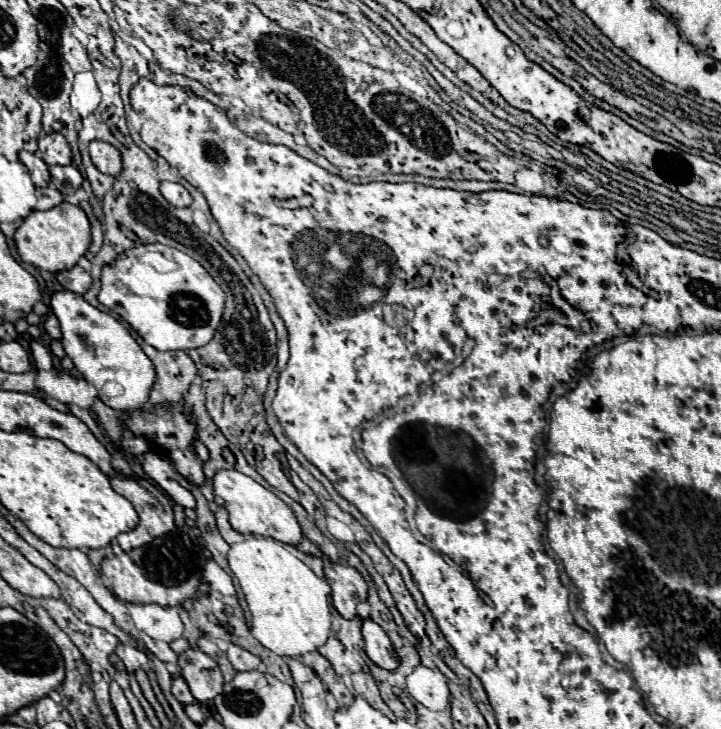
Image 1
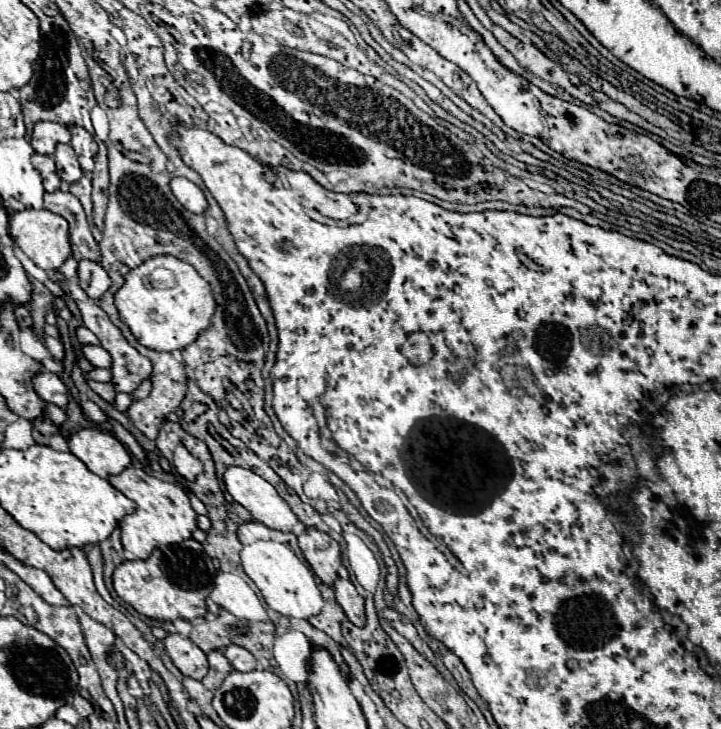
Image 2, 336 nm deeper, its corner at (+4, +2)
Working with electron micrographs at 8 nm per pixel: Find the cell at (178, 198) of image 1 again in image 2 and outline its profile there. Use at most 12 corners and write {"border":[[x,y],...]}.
{"border":[[172,178],[178,202],[194,214],[208,204],[202,190],[186,178]]}

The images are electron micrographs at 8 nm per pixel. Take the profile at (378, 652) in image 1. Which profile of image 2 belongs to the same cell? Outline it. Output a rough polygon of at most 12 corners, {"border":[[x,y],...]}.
{"border":[[350,580],[334,582],[346,618],[364,628],[364,598]]}

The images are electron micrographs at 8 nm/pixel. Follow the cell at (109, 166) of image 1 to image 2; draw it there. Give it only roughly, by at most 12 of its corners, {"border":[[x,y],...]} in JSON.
{"border":[[80,126],[70,128],[70,146],[78,154],[94,156],[96,142]]}

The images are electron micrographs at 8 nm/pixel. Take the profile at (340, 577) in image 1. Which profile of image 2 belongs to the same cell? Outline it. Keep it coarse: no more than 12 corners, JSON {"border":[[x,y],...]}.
{"border":[[308,528],[298,536],[314,574],[334,586],[340,576],[340,544]]}

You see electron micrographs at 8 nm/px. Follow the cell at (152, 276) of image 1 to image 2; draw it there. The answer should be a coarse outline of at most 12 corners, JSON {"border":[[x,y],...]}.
{"border":[[152,256],[114,304],[142,346],[182,350],[216,312],[188,262]]}

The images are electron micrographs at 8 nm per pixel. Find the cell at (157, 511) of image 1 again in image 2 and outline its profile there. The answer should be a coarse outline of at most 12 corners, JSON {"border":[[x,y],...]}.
{"border":[[134,466],[108,482],[136,502],[120,522],[134,558],[196,530],[186,492]]}

